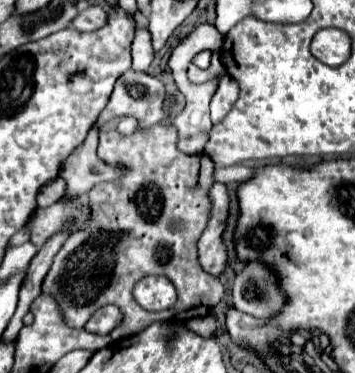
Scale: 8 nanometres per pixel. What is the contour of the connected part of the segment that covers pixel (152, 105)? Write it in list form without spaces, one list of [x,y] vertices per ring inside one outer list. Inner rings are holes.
[[[129,69],[117,79],[107,109],[101,111],[93,128],[100,130],[113,117],[135,117],[143,123],[143,129],[147,129],[167,117],[163,101],[165,85],[159,79]]]

